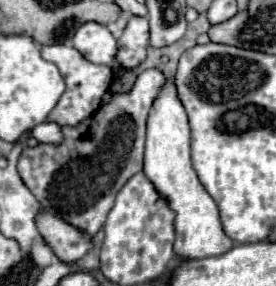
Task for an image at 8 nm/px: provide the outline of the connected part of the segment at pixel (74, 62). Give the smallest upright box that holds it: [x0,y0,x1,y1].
[40,44,112,126]

